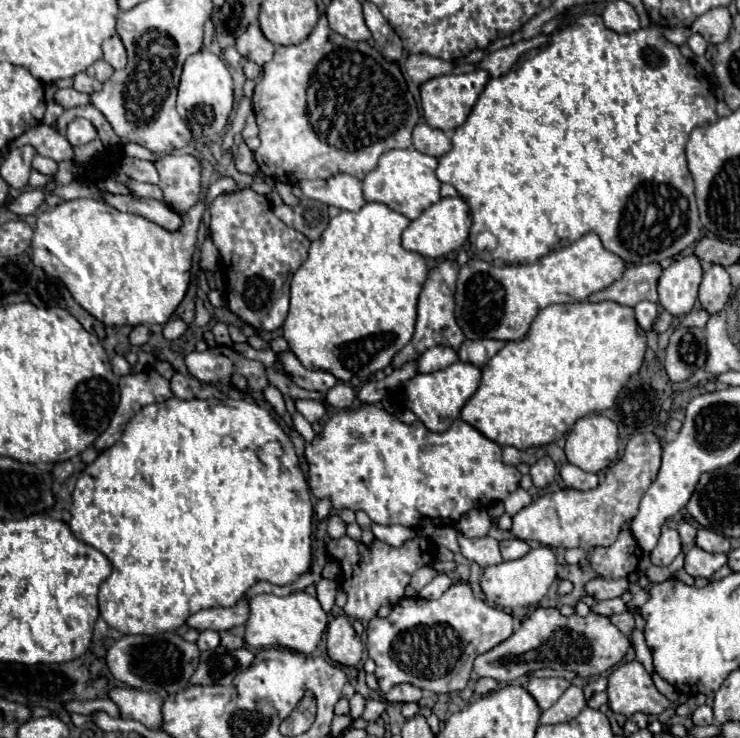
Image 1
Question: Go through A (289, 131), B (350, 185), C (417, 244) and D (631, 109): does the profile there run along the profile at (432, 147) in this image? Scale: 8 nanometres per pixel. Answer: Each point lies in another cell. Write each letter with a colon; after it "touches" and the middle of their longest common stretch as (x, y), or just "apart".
A: touches (412, 132)
B: apart
C: apart
D: touches (450, 148)

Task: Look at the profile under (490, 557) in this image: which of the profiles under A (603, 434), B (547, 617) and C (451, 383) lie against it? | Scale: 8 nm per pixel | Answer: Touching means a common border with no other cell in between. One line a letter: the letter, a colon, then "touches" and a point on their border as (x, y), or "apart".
A: apart
B: apart
C: apart

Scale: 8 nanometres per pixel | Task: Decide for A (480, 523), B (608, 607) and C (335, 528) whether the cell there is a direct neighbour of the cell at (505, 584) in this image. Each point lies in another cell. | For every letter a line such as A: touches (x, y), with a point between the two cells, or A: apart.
A: apart
B: apart
C: apart

